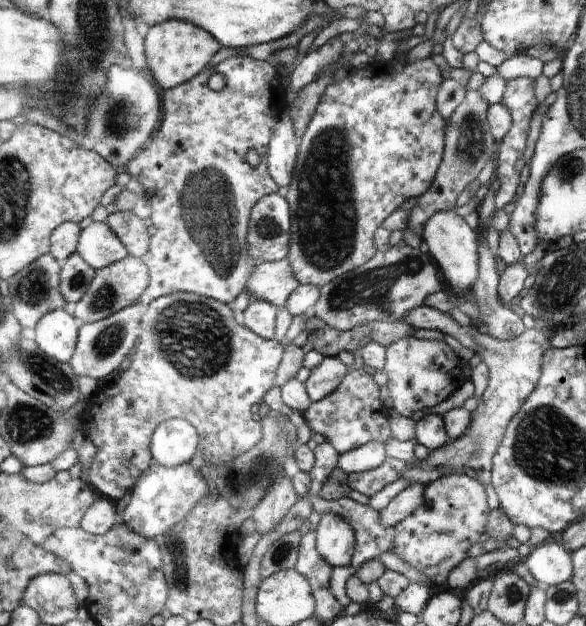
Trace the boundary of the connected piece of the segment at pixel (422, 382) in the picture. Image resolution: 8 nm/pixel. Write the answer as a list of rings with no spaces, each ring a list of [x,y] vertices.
[[[401,338],[386,349],[383,371],[388,375],[387,387],[392,397],[392,408],[405,417],[444,402],[464,380],[464,360],[444,340]]]

